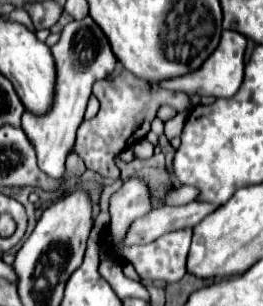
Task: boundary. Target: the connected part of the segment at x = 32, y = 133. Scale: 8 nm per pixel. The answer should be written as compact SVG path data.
M89 16L83 18L81 22L67 24L61 32L61 40L51 48L51 54L53 54L55 72L57 72L53 104L49 112L41 116L25 110L25 114L21 116L21 126L25 134L29 136L29 140L35 144L39 168L51 178L61 178L65 172L65 158L69 150L73 148L75 132L79 124L83 122L83 114L85 114L87 100L91 96L91 88L97 80L111 76L111 72L115 70L117 58L109 46L107 36Z

